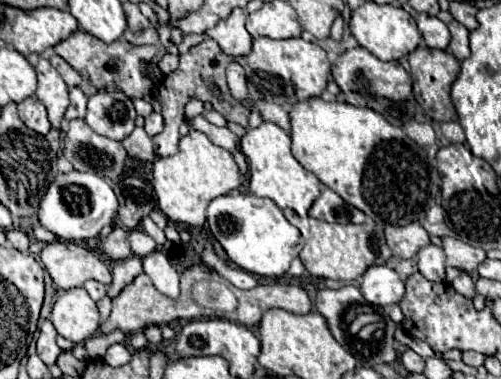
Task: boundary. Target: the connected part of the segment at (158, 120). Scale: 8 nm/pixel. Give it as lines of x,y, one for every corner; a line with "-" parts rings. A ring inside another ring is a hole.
153,112
153,114
145,120
145,130
147,130
147,134
149,134
149,136
159,134
159,132
163,130
163,116
161,116
161,114
157,114
157,112

